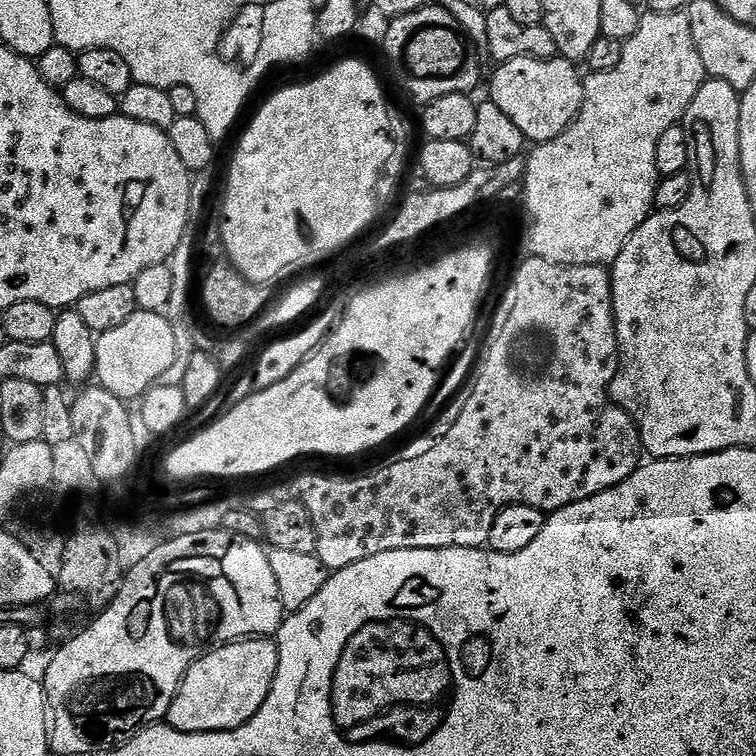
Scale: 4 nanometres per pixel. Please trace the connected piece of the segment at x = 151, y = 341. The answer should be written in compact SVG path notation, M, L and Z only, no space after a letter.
M137 310L133 316L126 318L126 322L122 322L122 326L96 336L94 376L99 387L122 401L132 402L160 381L162 374L170 370L170 362L174 362L175 357L174 330L167 315Z

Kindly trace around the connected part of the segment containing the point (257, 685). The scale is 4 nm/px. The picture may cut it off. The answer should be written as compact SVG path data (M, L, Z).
M251 637L220 645L204 653L185 674L168 711L167 725L182 733L226 732L244 725L269 696L277 674L278 652L279 645L271 637Z

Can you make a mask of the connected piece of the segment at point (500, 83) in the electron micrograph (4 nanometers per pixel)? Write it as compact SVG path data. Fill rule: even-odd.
M514 58L505 64L496 64L492 72L490 103L514 121L525 141L533 145L550 142L565 132L580 113L584 80L576 73L576 68L573 61L563 58Z

